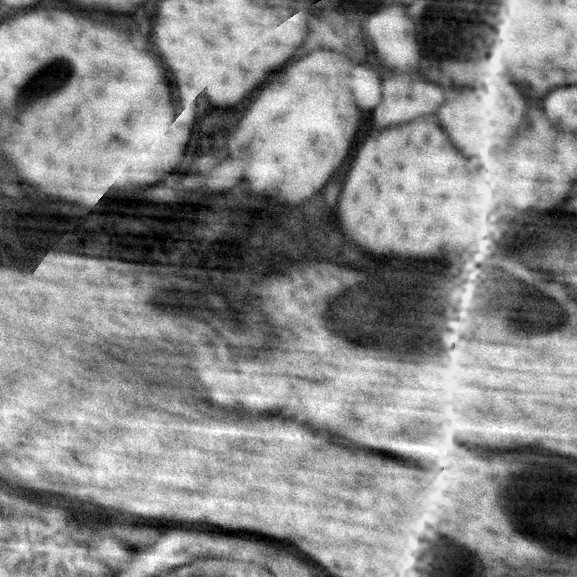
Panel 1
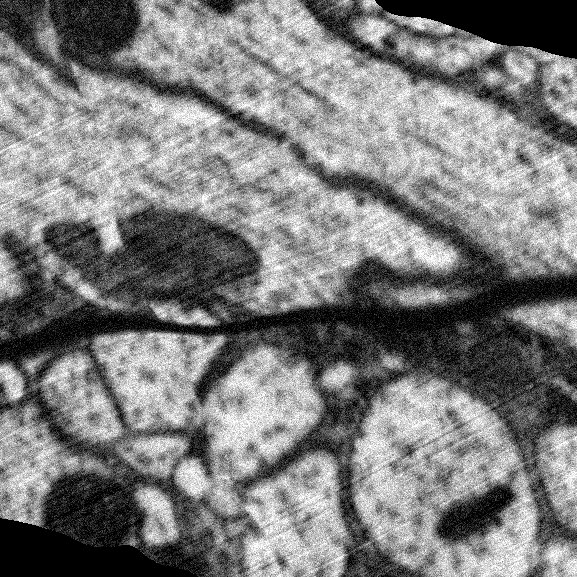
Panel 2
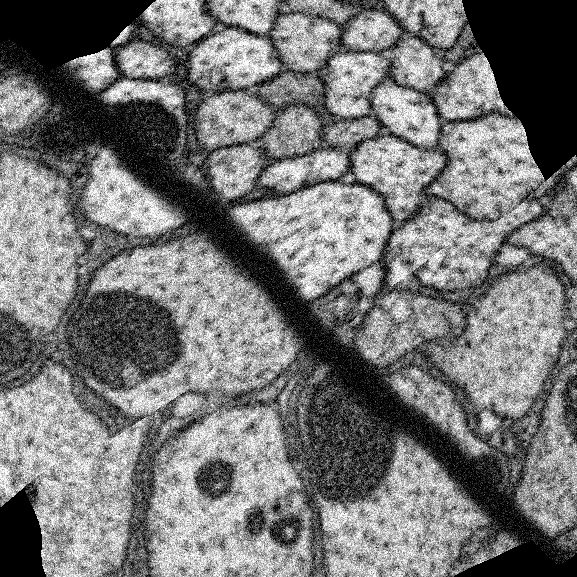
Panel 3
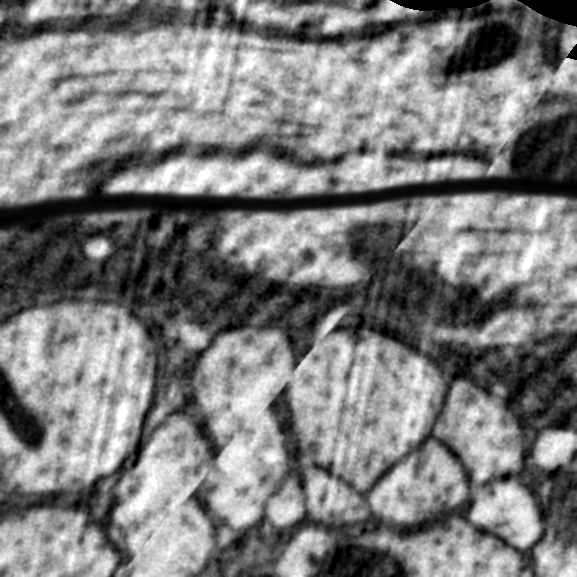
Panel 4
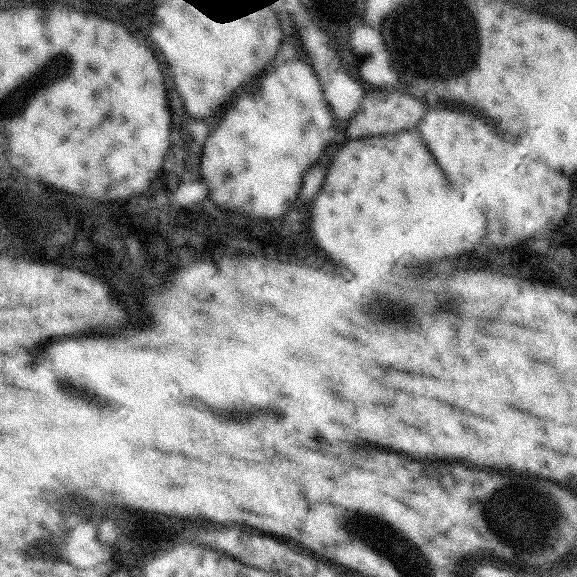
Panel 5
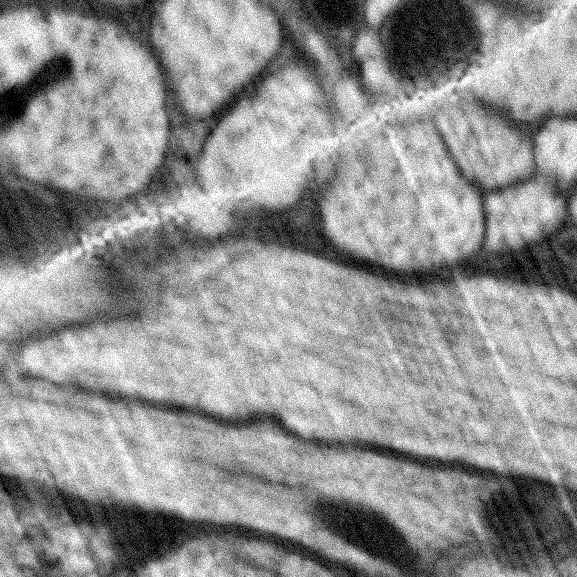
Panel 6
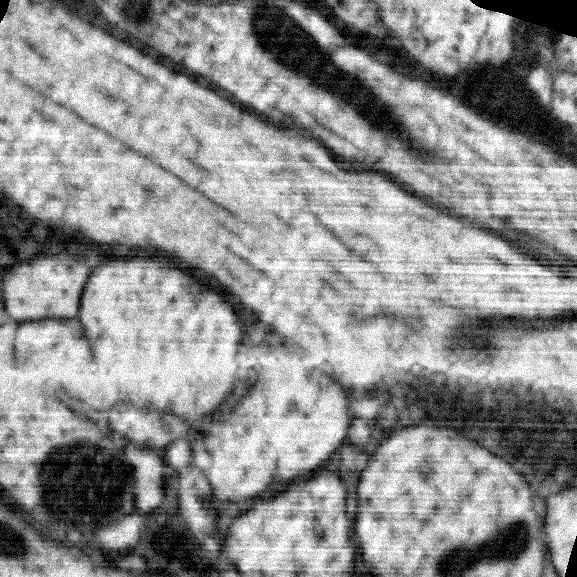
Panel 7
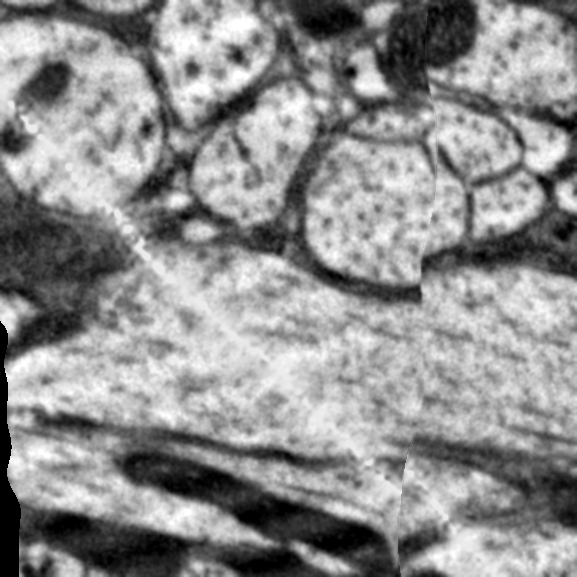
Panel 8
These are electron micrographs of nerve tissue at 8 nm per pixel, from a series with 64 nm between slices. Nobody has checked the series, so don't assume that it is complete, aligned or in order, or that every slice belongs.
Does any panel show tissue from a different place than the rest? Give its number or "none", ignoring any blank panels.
3

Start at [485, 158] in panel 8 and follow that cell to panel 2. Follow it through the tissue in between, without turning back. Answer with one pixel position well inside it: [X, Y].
[81, 402]

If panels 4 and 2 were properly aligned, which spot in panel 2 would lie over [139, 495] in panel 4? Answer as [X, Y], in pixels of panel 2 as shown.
[331, 536]

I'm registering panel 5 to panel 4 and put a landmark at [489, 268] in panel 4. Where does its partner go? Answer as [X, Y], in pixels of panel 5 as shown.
[500, 353]

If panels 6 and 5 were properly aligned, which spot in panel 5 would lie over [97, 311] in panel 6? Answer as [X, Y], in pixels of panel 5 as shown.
[82, 321]

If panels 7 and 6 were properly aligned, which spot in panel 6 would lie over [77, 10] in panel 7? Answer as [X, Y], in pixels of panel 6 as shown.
[569, 493]

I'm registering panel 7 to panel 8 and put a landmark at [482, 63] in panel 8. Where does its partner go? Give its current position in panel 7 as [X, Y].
[47, 428]

